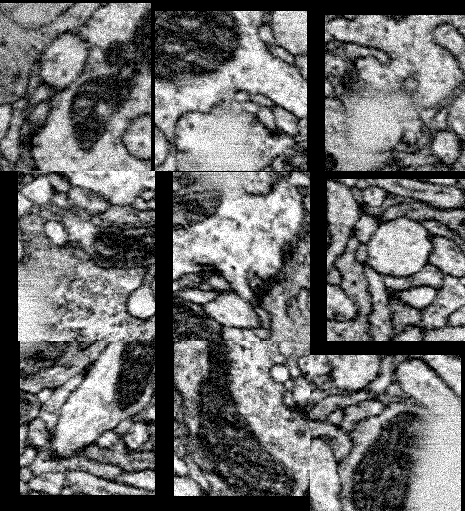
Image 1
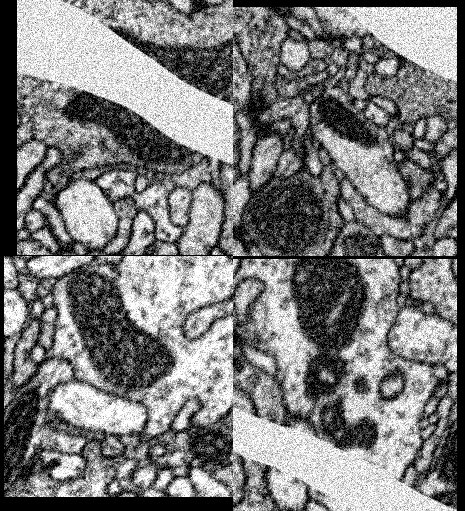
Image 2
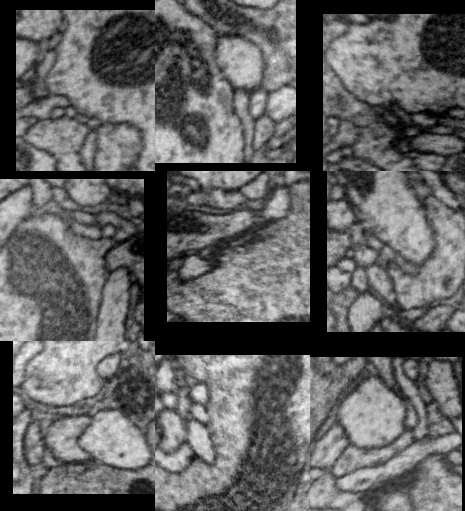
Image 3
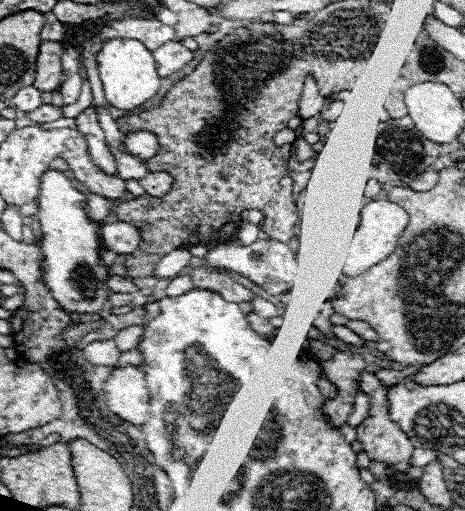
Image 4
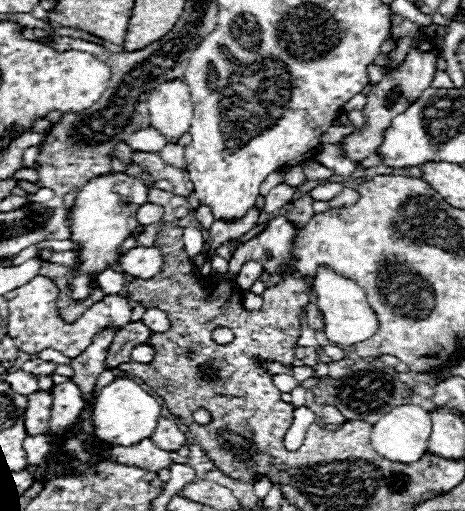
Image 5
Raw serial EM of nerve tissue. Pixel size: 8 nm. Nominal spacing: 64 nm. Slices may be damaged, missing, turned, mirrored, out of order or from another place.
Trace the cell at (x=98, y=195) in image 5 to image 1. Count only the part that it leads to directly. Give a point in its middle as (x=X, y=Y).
(x=118, y=384)

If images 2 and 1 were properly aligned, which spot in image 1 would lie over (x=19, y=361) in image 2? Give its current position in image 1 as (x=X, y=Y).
(x=322, y=406)

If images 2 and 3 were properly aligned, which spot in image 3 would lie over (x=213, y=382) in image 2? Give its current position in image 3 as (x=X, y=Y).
(x=79, y=373)

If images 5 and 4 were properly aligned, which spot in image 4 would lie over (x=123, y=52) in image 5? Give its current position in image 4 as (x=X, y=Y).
(x=71, y=432)

